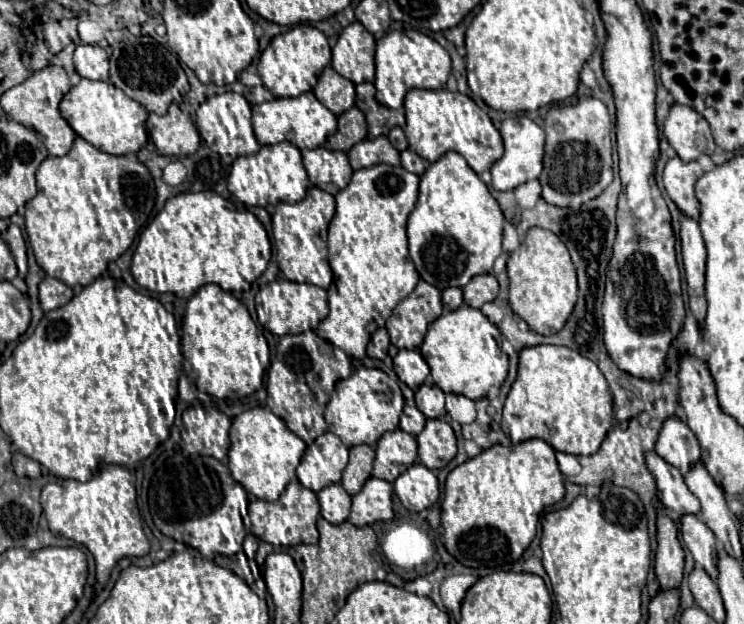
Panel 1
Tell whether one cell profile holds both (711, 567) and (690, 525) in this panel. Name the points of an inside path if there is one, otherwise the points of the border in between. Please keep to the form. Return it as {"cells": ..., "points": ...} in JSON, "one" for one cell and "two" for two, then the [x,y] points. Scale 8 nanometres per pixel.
{"cells":"one","points":[[705,547]]}

